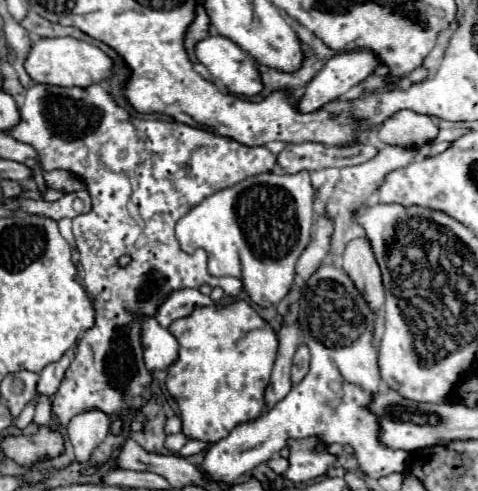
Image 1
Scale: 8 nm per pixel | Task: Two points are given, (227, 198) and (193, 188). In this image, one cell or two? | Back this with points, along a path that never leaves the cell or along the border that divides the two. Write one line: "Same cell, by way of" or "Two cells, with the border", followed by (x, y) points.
Two cells, with the border (176, 224), (194, 205), (198, 205), (206, 197), (210, 197), (210, 195), (222, 189), (229, 189), (244, 181), (245, 178), (259, 174)

